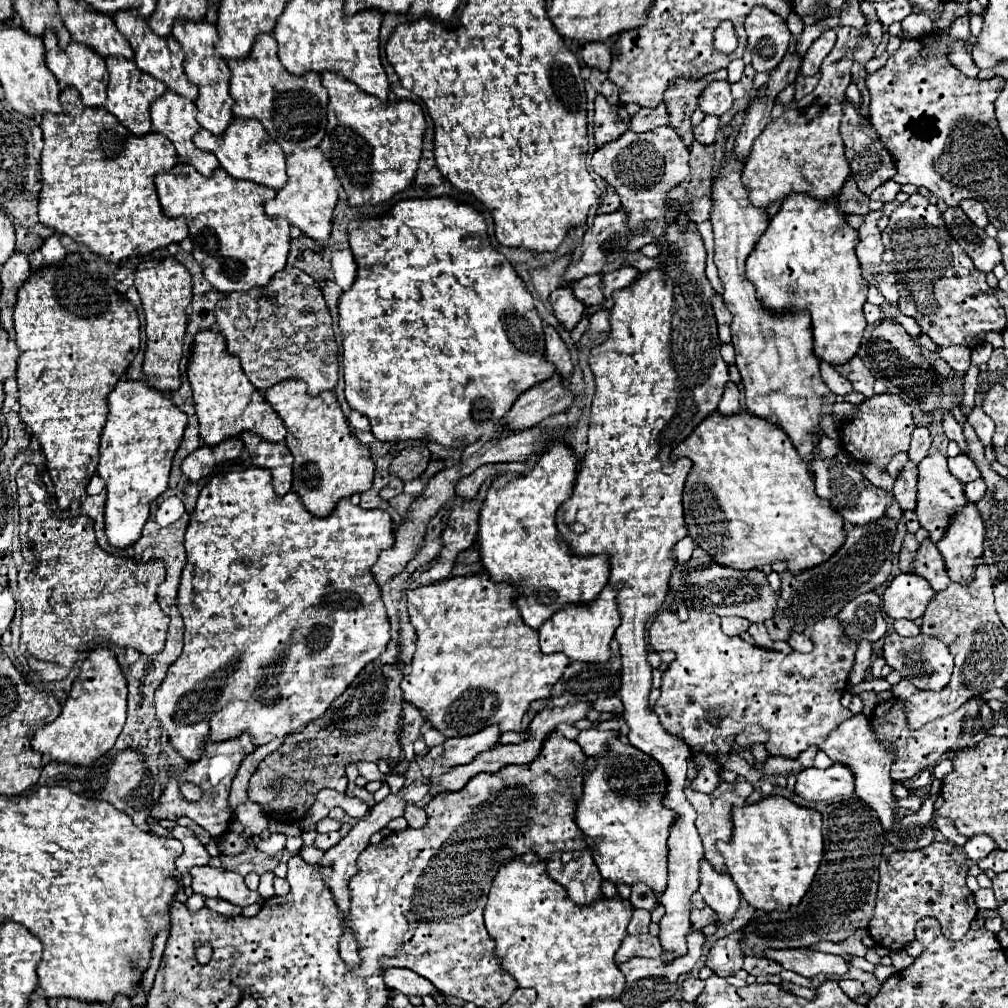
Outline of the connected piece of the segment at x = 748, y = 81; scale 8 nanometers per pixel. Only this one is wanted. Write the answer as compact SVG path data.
M746 65L742 79L732 83L732 97L734 99L740 99L740 97L746 97L748 93L752 93L752 89L754 89L754 75L756 75L756 71L750 65Z

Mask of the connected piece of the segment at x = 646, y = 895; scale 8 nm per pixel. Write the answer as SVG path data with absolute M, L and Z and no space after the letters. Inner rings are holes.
M638 883L638 885L632 887L630 901L632 901L634 907L642 907L642 909L648 909L648 911L652 911L656 907L656 899L654 899L650 887L646 887L642 883Z

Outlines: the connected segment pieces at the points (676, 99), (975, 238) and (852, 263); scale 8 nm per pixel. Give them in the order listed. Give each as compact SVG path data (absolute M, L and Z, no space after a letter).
M726 69L704 75L704 79L680 79L680 83L672 83L672 87L664 91L664 101L670 113L670 127L678 131L686 147L691 147L694 141L691 115L696 111L696 99L706 83L714 79L726 79Z
M948 207L944 211L944 223L956 243L960 243L960 247L970 255L976 269L988 273L1002 261L996 239L986 237L984 229L976 227L960 207Z
M792 193L782 201L780 211L746 259L746 277L756 287L762 307L776 315L808 311L814 329L814 355L834 367L856 355L866 327L862 305L868 283L864 283L854 253L856 243L858 231L846 225L836 199L816 201Z

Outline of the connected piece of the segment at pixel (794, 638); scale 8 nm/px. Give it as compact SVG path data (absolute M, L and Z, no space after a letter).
M794 633L794 635L790 635L788 643L790 643L790 647L796 649L796 651L802 651L802 653L812 651L812 641L810 641L806 635L802 635L802 633Z

